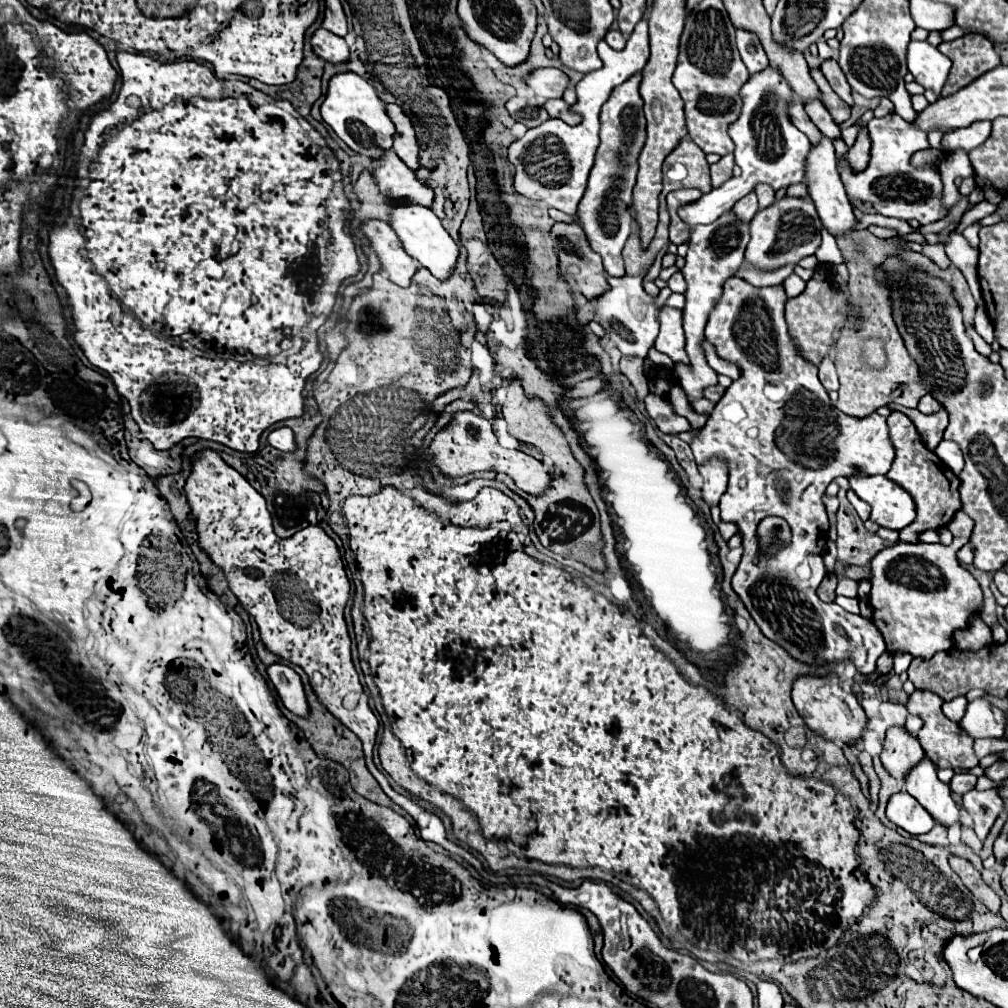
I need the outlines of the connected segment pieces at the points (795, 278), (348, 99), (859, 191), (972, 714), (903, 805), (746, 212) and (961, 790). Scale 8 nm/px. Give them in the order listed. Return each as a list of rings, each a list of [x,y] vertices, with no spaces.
[[[791,273],[791,275],[783,281],[783,287],[785,287],[785,291],[787,291],[789,297],[795,297],[795,295],[799,295],[799,293],[805,289],[805,281],[803,281],[799,275]]]
[[[355,71],[335,73],[329,79],[327,95],[321,105],[321,117],[353,151],[363,153],[367,157],[381,157],[383,151],[393,145],[391,137],[395,131],[395,125],[385,113],[385,103],[377,97],[373,85],[369,85]]]
[[[897,113],[885,117],[873,117],[867,125],[871,139],[871,159],[863,171],[853,171],[847,157],[837,161],[841,181],[847,189],[847,195],[857,201],[867,201],[875,207],[877,213],[897,219],[917,219],[921,225],[933,223],[947,213],[947,207],[941,205],[941,177],[935,167],[913,167],[909,163],[911,155],[919,149],[929,147],[927,133],[911,127]]]
[[[975,699],[967,705],[965,717],[959,721],[959,725],[973,739],[999,739],[1005,733],[1005,713],[995,709],[985,699]]]
[[[899,791],[889,797],[887,819],[893,821],[895,825],[903,827],[911,835],[927,833],[935,825],[935,821],[929,817],[929,813],[923,809],[923,805],[907,791]]]
[[[755,191],[747,193],[745,197],[741,197],[741,199],[733,205],[731,213],[733,213],[735,217],[739,217],[739,221],[749,223],[749,221],[753,219],[753,215],[757,213],[757,197],[755,197]]]
[[[955,773],[949,785],[951,785],[951,791],[953,793],[965,795],[967,791],[971,791],[975,787],[975,781],[977,781],[977,777],[971,775],[971,773]]]

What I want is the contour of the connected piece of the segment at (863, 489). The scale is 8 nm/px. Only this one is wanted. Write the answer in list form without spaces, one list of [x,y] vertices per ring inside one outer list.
[[[853,473],[849,477],[851,489],[865,503],[871,505],[871,521],[879,527],[901,531],[915,517],[915,503],[897,483],[883,475]]]

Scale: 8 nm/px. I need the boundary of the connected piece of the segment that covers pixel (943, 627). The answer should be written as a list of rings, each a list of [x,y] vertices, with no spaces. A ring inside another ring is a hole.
[[[959,511],[949,523],[949,529],[953,533],[949,547],[941,543],[899,541],[879,551],[869,563],[873,623],[883,633],[889,653],[909,653],[913,657],[931,659],[935,653],[947,651],[953,645],[951,633],[967,627],[969,615],[981,607],[983,593],[979,583],[955,557],[967,543],[967,533],[971,533],[973,523]]]

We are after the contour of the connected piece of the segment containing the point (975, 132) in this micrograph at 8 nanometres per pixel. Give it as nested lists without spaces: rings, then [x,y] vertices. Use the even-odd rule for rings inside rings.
[[[975,121],[969,127],[961,127],[961,129],[951,129],[947,133],[943,133],[941,139],[941,147],[945,153],[953,153],[953,151],[971,151],[975,147],[979,147],[991,133],[991,121]]]

